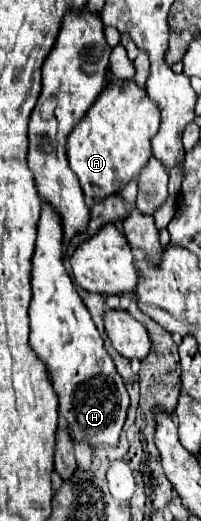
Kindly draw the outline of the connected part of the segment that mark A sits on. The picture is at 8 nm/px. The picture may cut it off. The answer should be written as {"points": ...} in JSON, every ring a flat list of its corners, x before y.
{"points":[[132,79,116,81,104,87,96,103,90,107,86,117,70,133,66,155,70,169,76,173,80,187,90,199,106,199,122,191,124,185,138,179,148,159,152,157,150,139,160,129,160,111,156,103,136,87]]}

